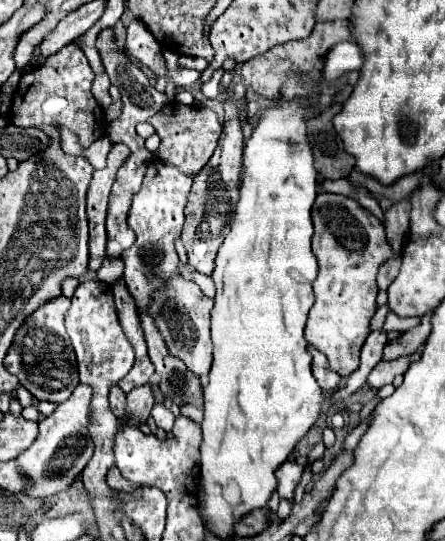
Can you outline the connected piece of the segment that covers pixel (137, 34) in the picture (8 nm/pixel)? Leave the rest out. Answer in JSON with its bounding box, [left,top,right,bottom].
[123,19,167,77]

